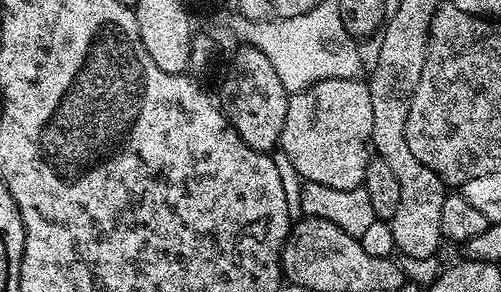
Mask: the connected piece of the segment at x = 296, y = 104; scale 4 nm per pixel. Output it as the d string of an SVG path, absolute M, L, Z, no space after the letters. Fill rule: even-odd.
M362 78L326 79L294 92L288 98L285 129L279 138L279 147L303 181L329 185L329 189L357 189L363 185L365 169L373 157L372 137L373 97L370 86Z

